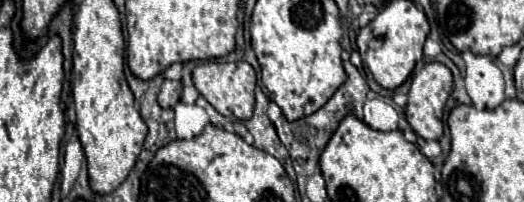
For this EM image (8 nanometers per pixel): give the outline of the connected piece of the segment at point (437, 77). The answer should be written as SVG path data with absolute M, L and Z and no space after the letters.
M427 63L419 73L413 75L411 79L411 89L407 95L407 105L405 105L405 119L413 127L417 135L423 139L439 139L443 135L443 107L447 103L447 97L453 89L453 75L443 63Z

